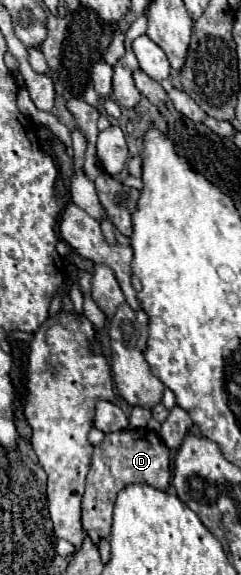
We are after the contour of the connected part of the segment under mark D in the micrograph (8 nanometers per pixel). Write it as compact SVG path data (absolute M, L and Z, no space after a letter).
M121 430L107 434L99 446L93 450L93 462L87 474L87 488L83 494L83 530L97 546L103 538L111 534L111 514L117 494L129 484L149 484L157 490L167 490L171 484L171 452L159 438L159 434L141 430Z

